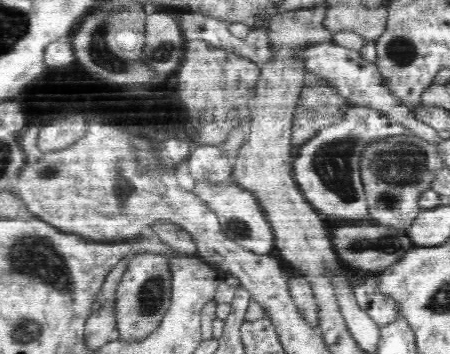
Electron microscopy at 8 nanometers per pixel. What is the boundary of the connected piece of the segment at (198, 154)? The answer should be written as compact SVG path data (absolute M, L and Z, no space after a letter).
M194 143L185 162L195 185L229 182L232 159L222 152L219 145Z

